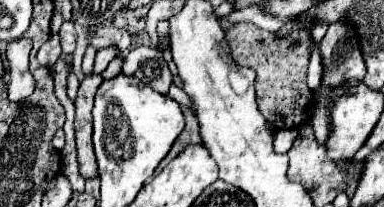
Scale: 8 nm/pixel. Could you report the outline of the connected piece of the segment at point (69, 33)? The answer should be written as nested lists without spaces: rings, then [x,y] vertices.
[[[64,22],[60,28],[60,44],[62,44],[62,52],[72,54],[76,48],[76,30],[74,30],[74,22]]]

